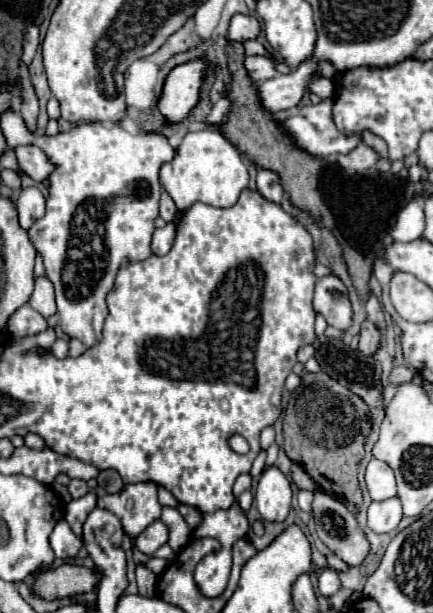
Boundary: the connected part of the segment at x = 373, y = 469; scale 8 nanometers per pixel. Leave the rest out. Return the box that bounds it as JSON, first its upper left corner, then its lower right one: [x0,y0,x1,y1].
[366,458,396,502]

